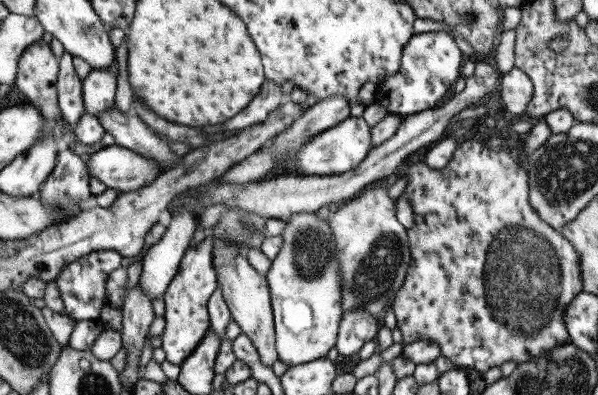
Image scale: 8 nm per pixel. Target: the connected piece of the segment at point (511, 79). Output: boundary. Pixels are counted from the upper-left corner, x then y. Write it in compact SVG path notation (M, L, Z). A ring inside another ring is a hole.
M512 66L507 72L500 74L500 97L506 111L513 115L523 113L531 100L533 84L528 76L517 67Z

